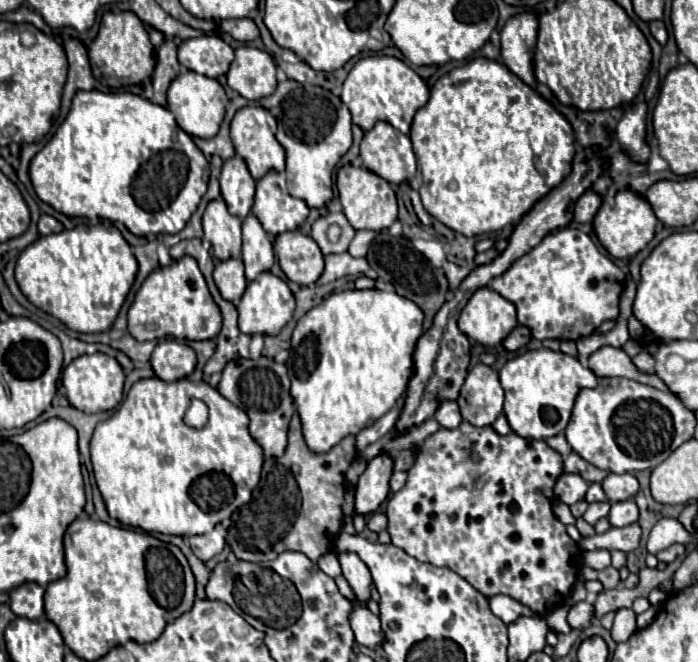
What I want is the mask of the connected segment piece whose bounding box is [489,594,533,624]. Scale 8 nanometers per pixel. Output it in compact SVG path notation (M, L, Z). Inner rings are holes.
M497 594L489 598L489 606L493 610L493 614L497 614L497 618L501 618L505 624L513 622L513 618L519 618L521 614L533 614L527 606L523 606L521 602L505 596L505 594Z

